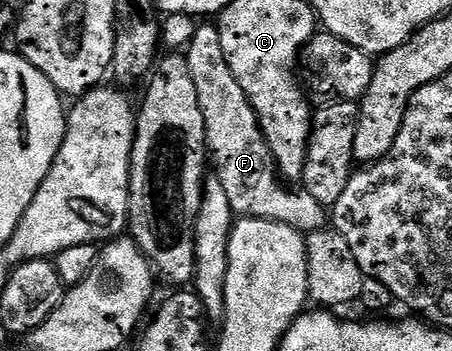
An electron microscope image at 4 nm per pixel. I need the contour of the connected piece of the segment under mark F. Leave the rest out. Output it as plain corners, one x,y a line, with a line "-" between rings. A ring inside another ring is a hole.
212,23
197,24
194,31
194,39
186,47
186,56
190,75
194,78
194,87
198,90
198,107
202,107
202,119
206,123
206,139
211,164
216,164
214,176
222,183
222,188
230,198
230,207
237,218
253,217
254,219
266,219
286,223
305,235
325,228
330,221
329,210
318,199
314,199
303,191
295,193
282,180
276,161
272,157
272,151
268,146
268,140
260,126
260,116
254,111
246,91
234,79
234,71
230,71
230,63
226,63
226,54
222,51
222,35
219,28

